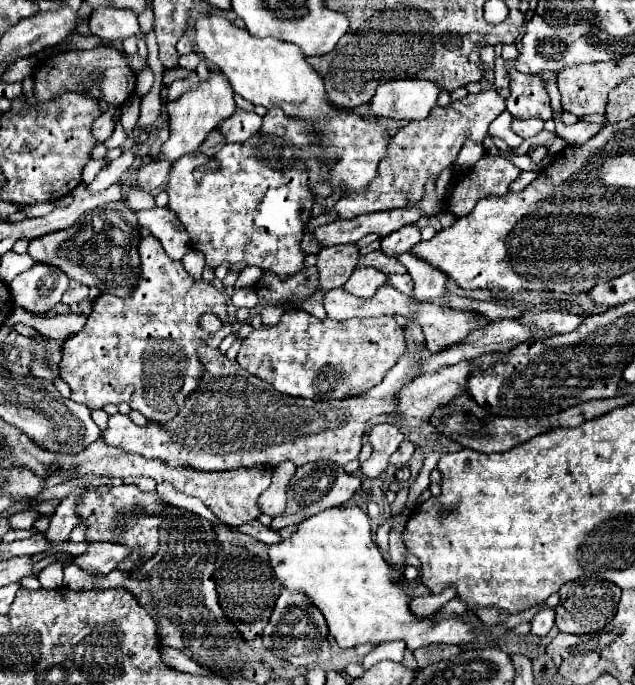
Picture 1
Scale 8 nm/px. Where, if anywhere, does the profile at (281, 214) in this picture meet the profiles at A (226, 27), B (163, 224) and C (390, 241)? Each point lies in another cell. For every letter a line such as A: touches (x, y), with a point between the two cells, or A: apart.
A: touches (314, 130)
B: touches (182, 224)
C: apart

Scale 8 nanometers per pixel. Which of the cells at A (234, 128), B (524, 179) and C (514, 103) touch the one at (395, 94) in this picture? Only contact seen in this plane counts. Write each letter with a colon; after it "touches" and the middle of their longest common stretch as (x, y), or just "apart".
A: apart
B: apart
C: apart

